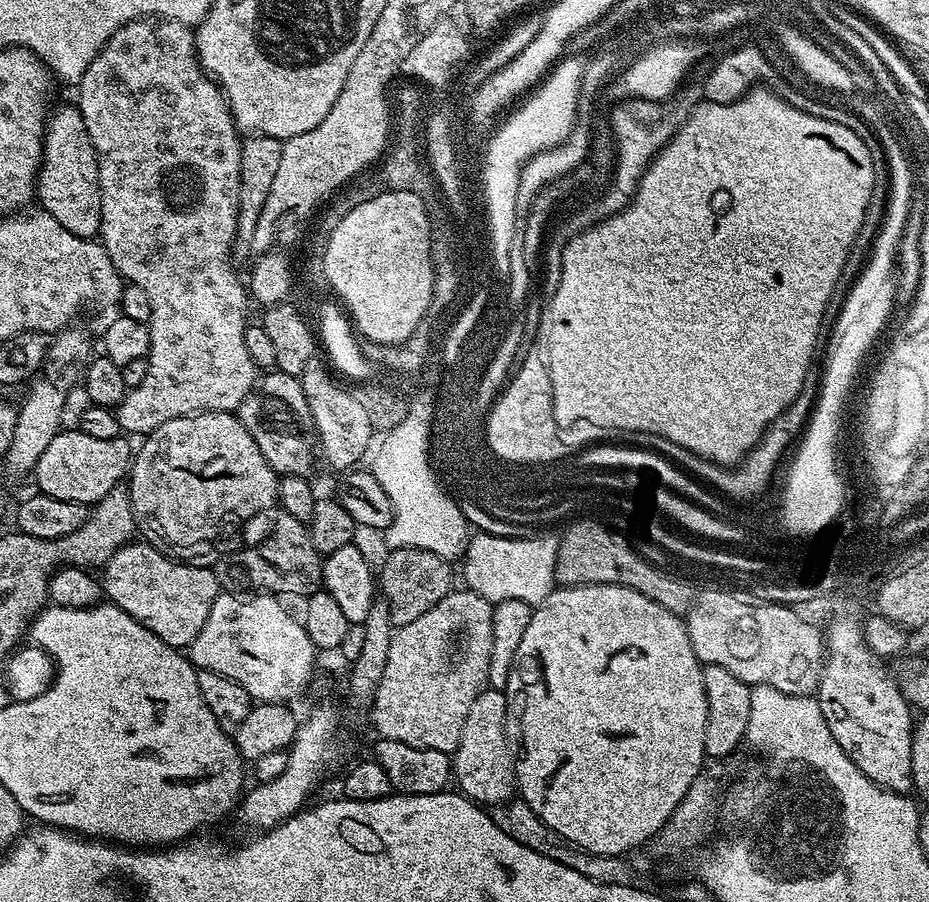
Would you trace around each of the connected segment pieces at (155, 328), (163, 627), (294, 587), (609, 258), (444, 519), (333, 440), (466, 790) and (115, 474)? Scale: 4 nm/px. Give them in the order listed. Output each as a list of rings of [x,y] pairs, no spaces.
[[[145,18],[143,20],[131,20],[129,24],[123,24],[118,31],[106,42],[104,49],[94,58],[94,62],[90,62],[90,66],[86,70],[86,74],[82,74],[82,78],[78,82],[80,88],[80,100],[78,99],[78,107],[82,118],[86,122],[86,130],[90,134],[90,142],[94,142],[94,150],[98,158],[98,178],[100,179],[100,189],[102,190],[102,226],[100,227],[99,239],[104,245],[104,249],[110,254],[110,258],[114,262],[114,266],[120,271],[121,277],[129,284],[137,284],[142,286],[142,290],[146,290],[146,298],[150,298],[150,318],[148,319],[148,329],[150,330],[150,350],[148,351],[148,369],[146,370],[146,378],[142,378],[142,382],[136,388],[129,388],[124,396],[124,401],[116,405],[114,411],[121,429],[125,433],[140,432],[139,434],[147,434],[152,432],[158,426],[162,426],[162,422],[170,422],[179,416],[190,416],[194,412],[231,412],[235,413],[239,409],[240,403],[252,393],[252,389],[258,383],[258,369],[254,358],[250,358],[250,350],[246,350],[246,342],[244,341],[244,329],[246,327],[246,319],[244,320],[244,304],[240,299],[246,296],[246,284],[238,273],[232,269],[232,244],[237,243],[236,227],[238,226],[238,194],[240,193],[240,167],[242,166],[242,143],[241,137],[238,135],[236,127],[236,119],[232,117],[232,111],[228,105],[228,100],[220,91],[215,80],[208,75],[200,66],[200,61],[196,54],[196,33],[189,25],[178,22],[177,20],[162,20],[159,18]]]
[[[148,542],[136,543],[123,544],[103,565],[105,597],[130,614],[134,622],[158,634],[162,642],[172,648],[187,649],[198,638],[198,630],[206,626],[210,598],[220,595],[222,585],[216,581],[211,567],[165,556]]]
[[[283,511],[277,516],[268,537],[257,548],[245,550],[244,572],[248,575],[249,582],[257,584],[260,587],[257,589],[265,593],[307,598],[312,593],[321,591],[324,582],[322,554],[314,546],[305,521]]]
[[[761,86],[753,87],[743,97],[727,102],[701,102],[694,108],[691,116],[680,125],[678,131],[672,135],[672,139],[656,153],[655,160],[644,171],[644,177],[640,180],[638,190],[632,201],[628,203],[617,216],[610,216],[601,220],[599,224],[593,224],[584,232],[571,237],[564,244],[564,252],[560,256],[560,277],[558,286],[551,289],[550,295],[556,299],[556,304],[548,304],[552,307],[552,380],[556,380],[556,416],[560,416],[560,424],[568,424],[568,420],[576,420],[576,416],[588,416],[588,420],[596,420],[596,424],[620,424],[620,433],[625,432],[649,432],[658,434],[662,438],[670,438],[670,442],[678,442],[678,446],[686,446],[694,454],[706,458],[715,464],[735,466],[743,460],[744,455],[752,449],[762,437],[765,430],[794,402],[794,398],[804,389],[804,380],[810,374],[808,368],[812,364],[812,355],[816,352],[816,343],[820,340],[820,328],[825,327],[824,311],[830,302],[830,294],[834,294],[834,286],[844,269],[844,263],[848,260],[848,253],[852,250],[852,244],[856,241],[858,230],[862,226],[862,214],[867,212],[870,196],[876,188],[874,178],[874,166],[870,158],[870,150],[846,126],[842,126],[827,118],[818,118],[812,112],[803,112],[794,106],[790,106],[775,91],[767,92]]]
[[[431,414],[418,415],[412,420],[396,420],[400,428],[392,433],[392,437],[386,438],[379,443],[372,471],[386,494],[390,496],[391,505],[395,510],[391,526],[385,529],[388,545],[391,549],[418,548],[426,549],[428,552],[437,553],[439,557],[449,562],[460,559],[467,553],[469,546],[470,529],[468,520],[462,514],[459,501],[447,492],[447,489],[440,483],[439,477],[433,472],[430,455],[430,430]]]
[[[315,356],[307,362],[298,379],[307,405],[310,406],[311,418],[315,422],[321,459],[338,469],[338,472],[344,472],[355,467],[355,463],[371,445],[371,423],[364,413],[359,395],[340,386],[330,376],[329,367],[320,360]]]
[[[485,688],[482,694],[478,694],[478,698],[474,698],[470,714],[466,714],[462,738],[451,757],[455,787],[469,800],[474,800],[481,806],[509,803],[518,792],[514,753],[508,747],[508,736],[504,732],[507,713],[503,691],[498,688]]]
[[[79,430],[57,432],[36,463],[34,475],[40,487],[37,489],[43,495],[58,498],[62,502],[89,506],[97,504],[106,498],[106,494],[110,494],[110,490],[121,487],[122,481],[129,475],[134,448],[126,440],[123,435],[118,438],[90,438],[90,434]]]

